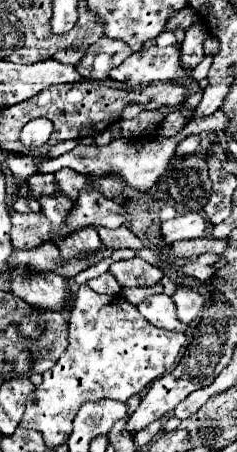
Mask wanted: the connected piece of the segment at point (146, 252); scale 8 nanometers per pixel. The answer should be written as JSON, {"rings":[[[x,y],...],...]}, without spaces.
{"rings":[[[125,225],[117,229],[99,228],[101,242],[107,248],[114,250],[131,248],[136,251],[137,256],[145,258],[145,261],[157,266],[163,266],[159,256],[153,256],[153,251],[145,248],[139,238],[135,236]]]}

